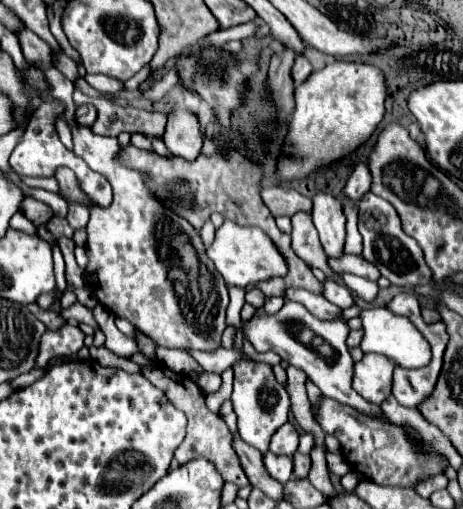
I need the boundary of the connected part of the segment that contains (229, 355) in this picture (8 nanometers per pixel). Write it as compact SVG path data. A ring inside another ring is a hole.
M216 349L216 351L186 351L188 355L192 355L196 359L196 363L208 371L208 373L222 373L224 369L228 369L230 365L234 365L236 361L244 361L250 359L244 351L238 349Z

